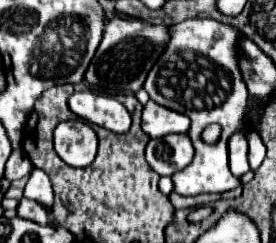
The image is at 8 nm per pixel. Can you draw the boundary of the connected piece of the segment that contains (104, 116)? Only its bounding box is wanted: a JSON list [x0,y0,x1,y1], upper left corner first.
[68,91,131,133]

